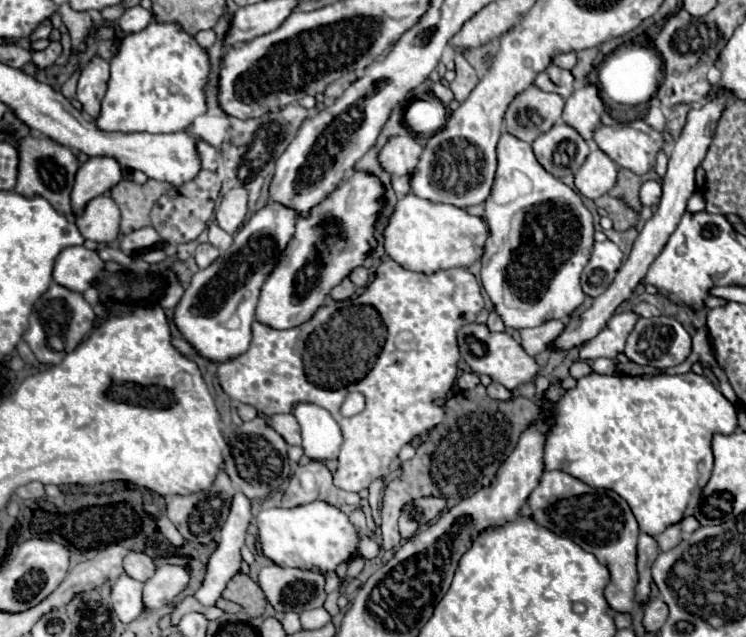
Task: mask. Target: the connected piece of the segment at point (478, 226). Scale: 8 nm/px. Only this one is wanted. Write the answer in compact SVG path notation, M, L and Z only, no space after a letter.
M415 195L399 199L385 227L385 251L391 259L409 271L433 275L447 269L469 269L485 253L485 241L491 235L483 217L469 215L455 205L437 205Z

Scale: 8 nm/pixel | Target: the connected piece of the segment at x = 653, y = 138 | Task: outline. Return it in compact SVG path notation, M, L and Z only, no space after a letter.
M643 119L619 125L599 125L593 133L597 147L617 165L639 175L655 165L655 155L663 147L663 135L651 129Z

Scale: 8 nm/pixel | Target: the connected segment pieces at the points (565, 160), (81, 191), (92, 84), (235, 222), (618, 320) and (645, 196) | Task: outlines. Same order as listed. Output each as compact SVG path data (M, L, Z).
M559 121L533 141L533 153L547 173L553 177L565 177L581 167L589 155L589 145L577 129Z
M91 157L87 163L83 163L77 171L71 193L73 213L79 215L89 199L103 195L117 185L121 181L121 173L121 163L113 157Z
M93 57L89 65L81 71L79 85L77 85L77 99L83 105L83 111L89 113L93 119L99 113L101 99L107 93L107 83L109 83L109 61L101 57Z
M235 187L227 195L223 195L223 201L215 211L215 221L221 229L233 235L241 227L245 215L247 215L247 191L243 187Z
M633 311L615 313L607 321L605 329L581 347L581 351L579 351L581 359L587 359L587 361L593 361L593 359L599 359L599 357L615 359L623 351L625 341L629 337L629 333L633 331L637 319L639 317Z
M647 181L641 187L641 203L643 205L657 205L661 199L661 183Z

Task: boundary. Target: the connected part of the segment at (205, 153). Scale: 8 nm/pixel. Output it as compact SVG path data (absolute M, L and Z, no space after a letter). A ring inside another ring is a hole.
M199 141L199 145L197 145L197 147L201 149L201 165L203 165L205 169L215 171L215 169L217 169L217 161L215 161L215 149L213 149L211 145L207 145L205 141Z

